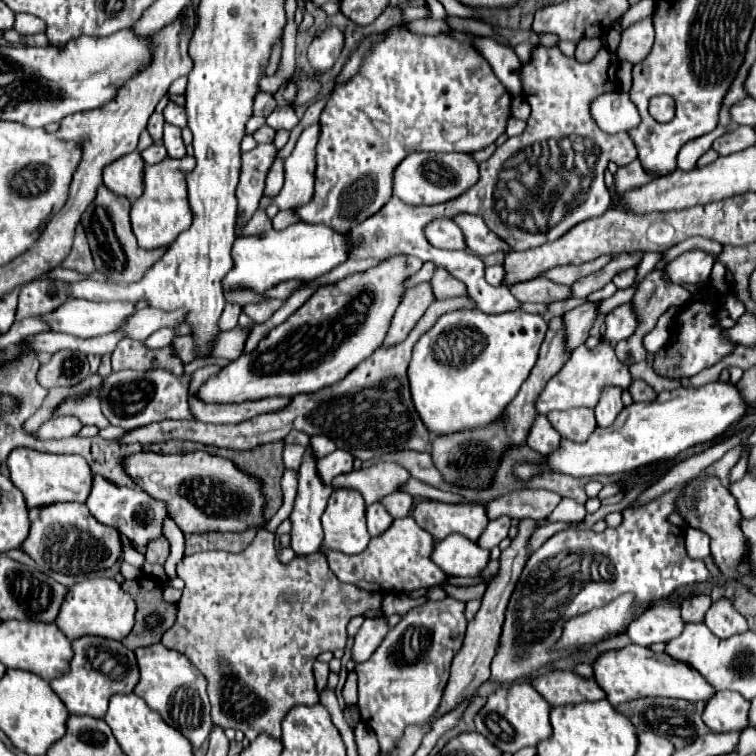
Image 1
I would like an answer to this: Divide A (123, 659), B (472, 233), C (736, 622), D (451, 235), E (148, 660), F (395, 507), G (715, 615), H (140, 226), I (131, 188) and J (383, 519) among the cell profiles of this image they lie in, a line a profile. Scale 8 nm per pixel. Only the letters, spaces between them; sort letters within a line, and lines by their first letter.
A
B
C G
D
E
F
H
I
J

